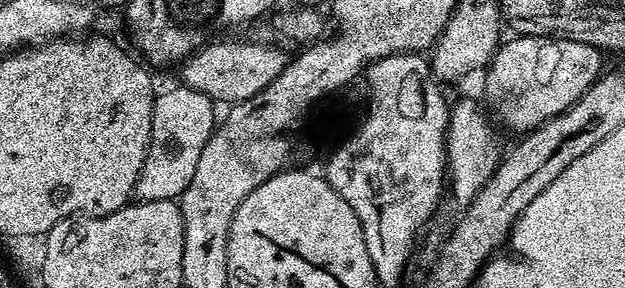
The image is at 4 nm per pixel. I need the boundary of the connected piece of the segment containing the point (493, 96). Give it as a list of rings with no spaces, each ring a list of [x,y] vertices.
[[[528,37],[511,38],[508,42],[506,39],[486,67],[487,79],[483,82],[483,94],[487,97],[485,106],[504,131],[536,130],[542,122],[572,106],[604,69],[604,55],[598,46],[568,37]]]

